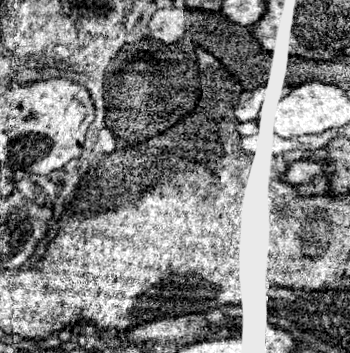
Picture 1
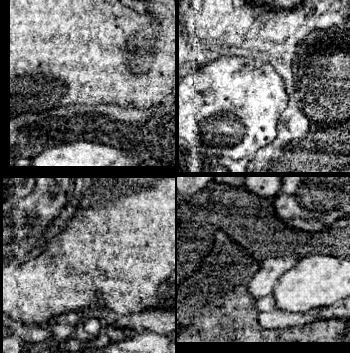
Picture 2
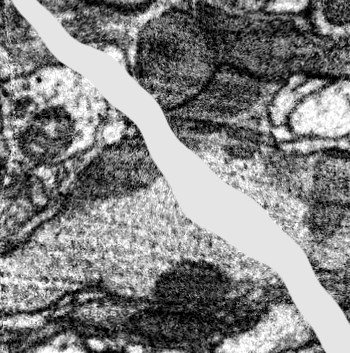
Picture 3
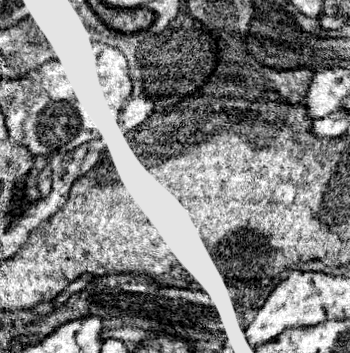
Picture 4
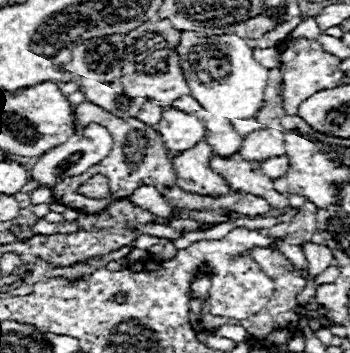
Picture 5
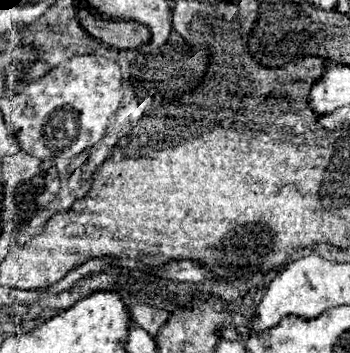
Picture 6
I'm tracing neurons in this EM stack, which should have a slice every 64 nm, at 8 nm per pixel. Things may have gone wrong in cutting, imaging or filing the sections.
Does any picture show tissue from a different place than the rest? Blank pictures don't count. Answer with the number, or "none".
5

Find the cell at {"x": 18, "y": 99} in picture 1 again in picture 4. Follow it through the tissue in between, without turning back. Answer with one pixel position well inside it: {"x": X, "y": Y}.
{"x": 52, "y": 111}

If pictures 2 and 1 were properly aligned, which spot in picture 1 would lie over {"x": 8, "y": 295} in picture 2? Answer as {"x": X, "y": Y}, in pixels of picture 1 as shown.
{"x": 2, "y": 304}

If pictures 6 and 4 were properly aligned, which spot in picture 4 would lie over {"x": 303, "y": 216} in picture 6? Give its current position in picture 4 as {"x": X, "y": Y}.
{"x": 306, "y": 227}

